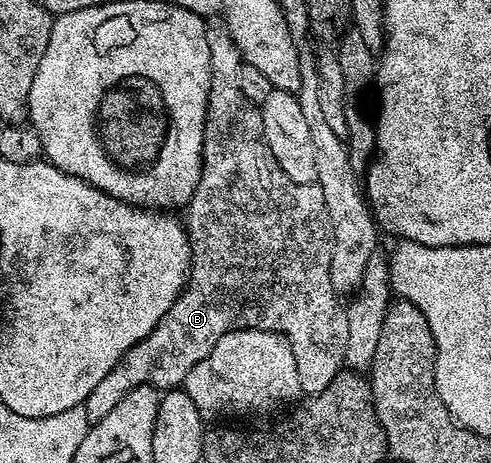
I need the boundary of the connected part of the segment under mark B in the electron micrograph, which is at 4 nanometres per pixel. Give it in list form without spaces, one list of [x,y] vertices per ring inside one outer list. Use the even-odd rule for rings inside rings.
[[[214,23],[206,25],[210,90],[208,91],[206,126],[204,127],[204,143],[202,144],[202,174],[190,204],[184,209],[184,214],[186,213],[184,224],[186,233],[190,236],[190,276],[186,278],[182,293],[176,299],[176,303],[172,303],[172,307],[164,315],[164,319],[160,319],[156,328],[144,339],[140,339],[140,343],[136,343],[136,347],[132,347],[123,355],[120,363],[116,363],[116,367],[112,367],[112,371],[108,371],[108,375],[104,375],[104,379],[100,379],[100,383],[96,383],[96,387],[92,387],[92,395],[88,395],[88,399],[84,402],[88,411],[88,419],[92,423],[104,419],[104,415],[108,415],[108,411],[112,411],[112,407],[116,407],[116,403],[120,403],[120,399],[124,399],[124,395],[128,395],[128,391],[132,391],[136,387],[152,385],[159,391],[179,388],[185,382],[188,371],[192,371],[192,367],[196,367],[196,363],[200,363],[200,359],[204,359],[204,355],[208,355],[208,351],[212,351],[212,347],[216,347],[216,343],[220,343],[220,339],[234,329],[272,331],[285,337],[287,343],[292,347],[292,355],[296,355],[296,367],[300,371],[303,394],[313,395],[324,391],[324,387],[328,387],[328,383],[332,383],[332,379],[336,379],[336,375],[344,368],[346,348],[348,347],[348,319],[346,318],[346,305],[343,298],[332,287],[332,279],[330,278],[332,243],[334,241],[330,237],[330,220],[328,219],[328,207],[324,203],[324,191],[320,191],[317,183],[312,185],[294,183],[292,179],[288,179],[286,172],[278,166],[272,151],[266,145],[261,108],[255,102],[247,99],[244,91],[240,91],[238,67],[243,64],[242,52],[236,47],[236,43],[225,25],[212,24]]]

